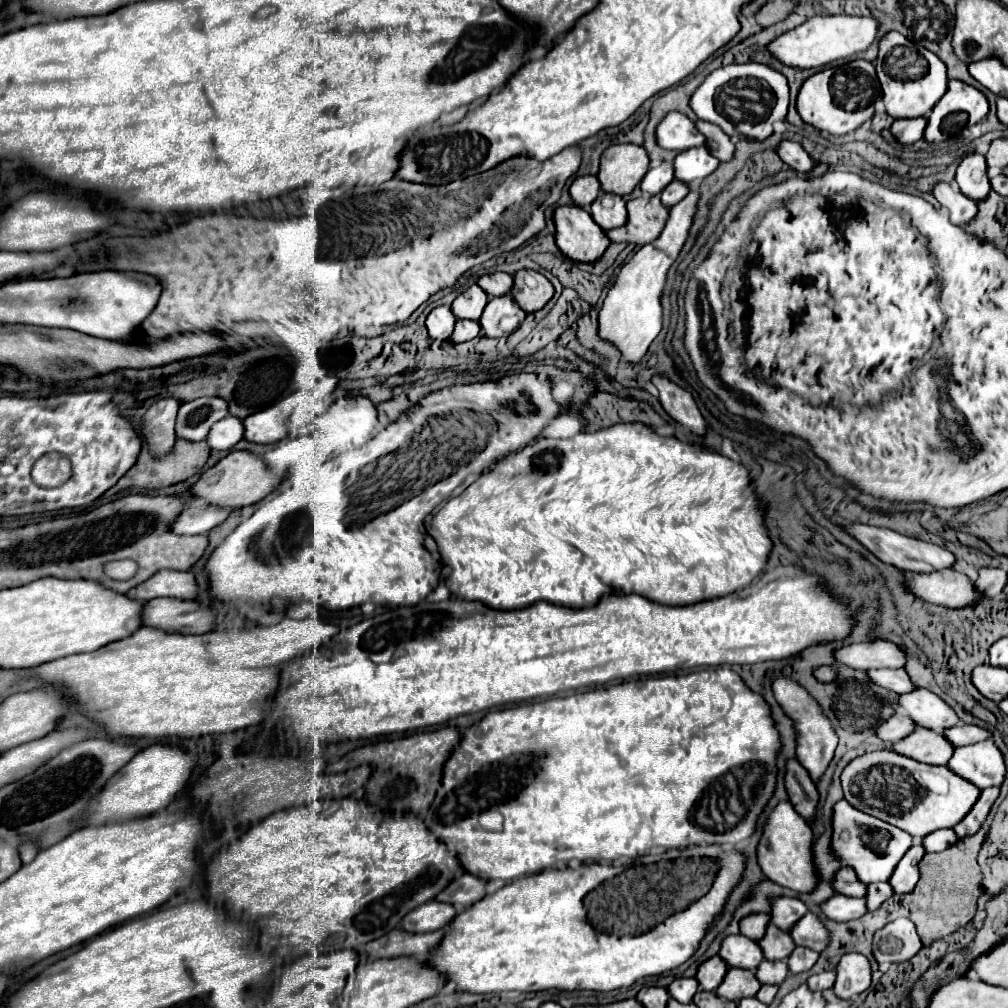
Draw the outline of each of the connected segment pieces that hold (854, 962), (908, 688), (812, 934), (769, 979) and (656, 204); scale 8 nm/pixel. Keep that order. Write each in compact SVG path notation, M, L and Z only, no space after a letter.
M844 954L842 960L836 966L836 974L838 974L838 978L836 978L834 990L836 990L836 994L840 998L846 998L846 1000L854 998L854 996L858 996L862 992L866 992L872 986L872 968L870 968L868 958L862 956L862 954Z
M900 668L900 670L870 670L870 678L874 684L880 684L882 688L888 688L896 694L908 694L908 692L912 692L912 688L916 688L916 684L912 682L912 678L908 676L908 672L904 668Z
M806 912L804 918L796 922L790 936L796 942L796 946L806 946L816 952L822 952L828 946L828 930L820 922L820 918L812 912Z
M764 960L756 970L756 978L760 980L760 984L782 984L788 974L790 974L788 964L784 960L780 962Z
M642 194L628 202L628 224L622 228L608 230L606 236L612 242L626 242L644 246L660 236L664 224L668 222L670 210L660 202L660 196Z

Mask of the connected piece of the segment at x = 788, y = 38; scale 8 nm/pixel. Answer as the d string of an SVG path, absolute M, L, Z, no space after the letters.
M814 16L808 22L800 24L798 28L778 36L774 42L768 44L768 50L786 66L794 68L820 68L834 60L852 56L862 52L870 46L876 36L878 22L868 16Z

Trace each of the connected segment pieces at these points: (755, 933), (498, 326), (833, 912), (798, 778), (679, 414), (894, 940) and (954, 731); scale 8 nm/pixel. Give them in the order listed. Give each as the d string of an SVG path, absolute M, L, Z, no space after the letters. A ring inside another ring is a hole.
M752 914L752 916L748 916L748 918L744 918L740 922L740 932L744 936L748 936L750 940L758 942L758 940L764 938L764 932L766 932L768 924L770 924L770 916L768 914Z
M504 294L504 296L492 298L486 304L484 314L480 318L480 326L484 336L500 338L500 336L512 334L524 318L526 318L526 312L512 300L512 294ZM510 318L514 322L508 322Z
M832 896L826 904L822 904L822 912L836 922L848 922L860 918L868 912L864 898L850 898L850 896Z
M788 760L786 766L786 788L790 794L790 804L794 810L806 820L812 822L816 818L818 808L818 790L810 780L808 772L798 764L798 760Z
M654 374L652 384L658 388L658 398L664 406L664 410L682 426L686 426L688 430L692 430L694 434L704 434L706 432L706 422L692 398L692 394L684 388L680 388L678 384L670 382L666 376L662 374Z
M898 918L886 924L874 936L874 956L882 966L910 960L920 948L920 936L908 918Z
M958 724L954 728L944 730L944 736L954 744L954 746L968 746L968 744L976 744L982 740L988 740L992 736L990 730L980 728L976 724Z

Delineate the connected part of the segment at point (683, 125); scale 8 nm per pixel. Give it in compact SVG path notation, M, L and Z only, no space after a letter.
M668 112L664 116L664 120L658 124L656 138L662 148L676 150L676 152L696 148L706 142L704 134L698 132L696 124L680 112Z

